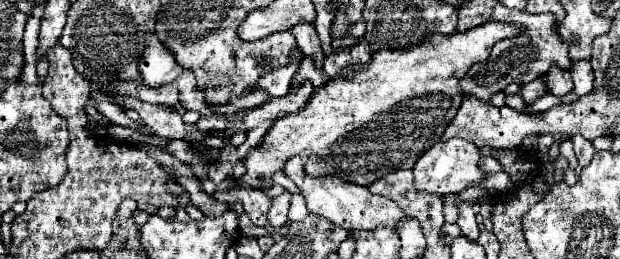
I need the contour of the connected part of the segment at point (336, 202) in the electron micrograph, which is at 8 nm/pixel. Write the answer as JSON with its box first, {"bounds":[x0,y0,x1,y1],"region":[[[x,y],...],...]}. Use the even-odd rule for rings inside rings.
{"bounds":[284,152,404,230],"region":[[[302,152],[294,158],[290,158],[284,166],[284,174],[298,186],[300,194],[306,200],[306,208],[310,214],[316,214],[324,220],[330,220],[336,226],[342,226],[346,230],[374,230],[378,224],[390,224],[396,226],[400,220],[404,220],[402,210],[382,196],[374,196],[372,192],[366,192],[364,186],[356,186],[352,182],[340,180],[340,178],[308,178],[304,172],[304,164],[308,162],[310,152]]]}

